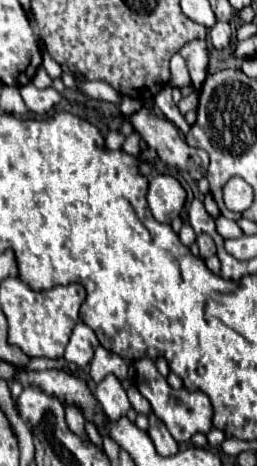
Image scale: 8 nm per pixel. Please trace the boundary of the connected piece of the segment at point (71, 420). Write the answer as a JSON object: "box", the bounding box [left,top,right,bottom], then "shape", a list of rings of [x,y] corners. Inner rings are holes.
{"box":[66,405,88,439],"shape":[[[66,405],[66,423],[68,423],[70,431],[74,431],[78,437],[82,437],[82,439],[88,437],[88,435],[86,435],[86,429],[84,429],[84,417],[82,417],[82,413],[80,413],[76,407],[72,407],[72,405]]]}

